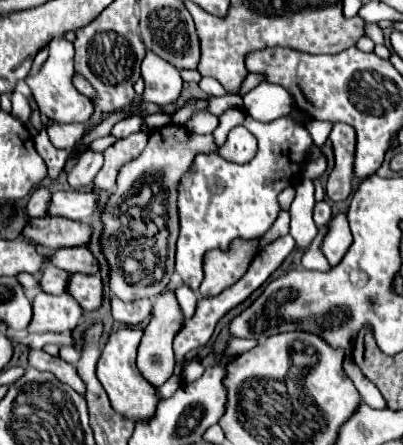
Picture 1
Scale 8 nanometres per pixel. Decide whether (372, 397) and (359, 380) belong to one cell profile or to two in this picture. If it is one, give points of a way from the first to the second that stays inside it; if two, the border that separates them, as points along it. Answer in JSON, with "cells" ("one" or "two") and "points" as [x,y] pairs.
{"cells":"one","points":[[364,389]]}

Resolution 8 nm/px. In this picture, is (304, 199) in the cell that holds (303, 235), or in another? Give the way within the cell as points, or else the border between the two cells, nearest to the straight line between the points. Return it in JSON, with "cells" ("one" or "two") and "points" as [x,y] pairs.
{"cells":"one","points":[[302,217]]}

